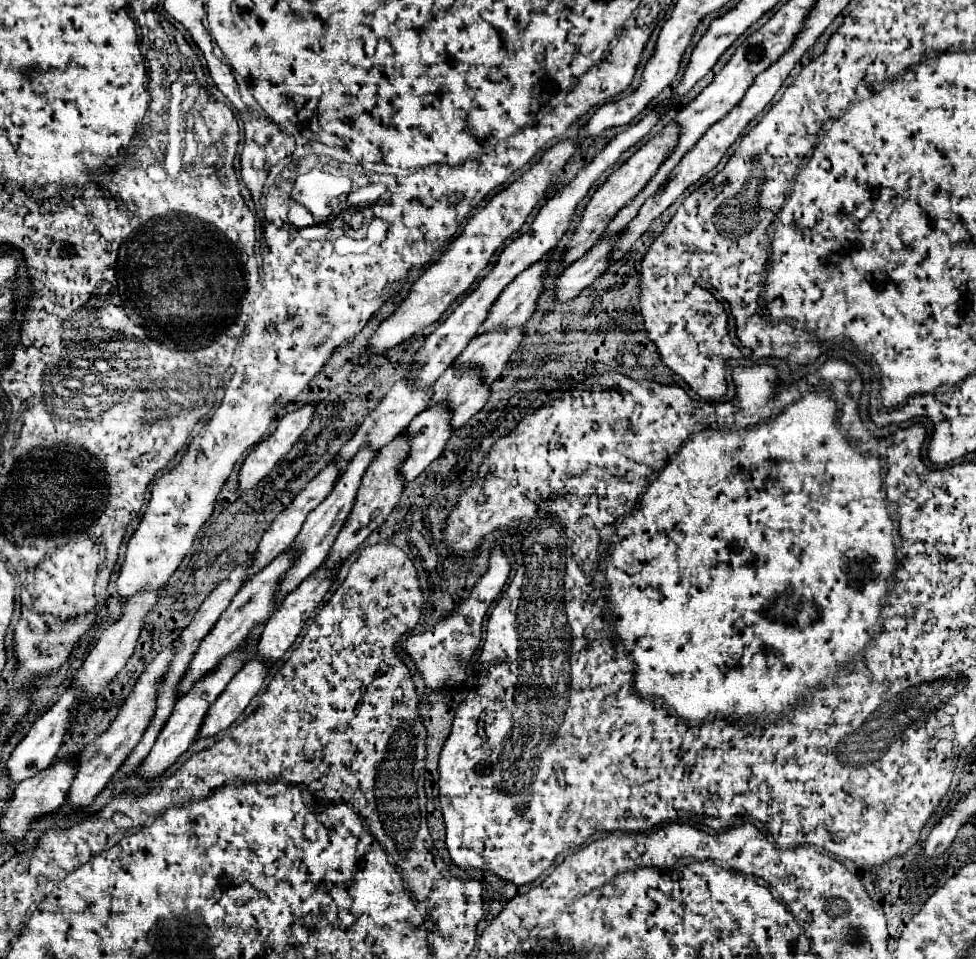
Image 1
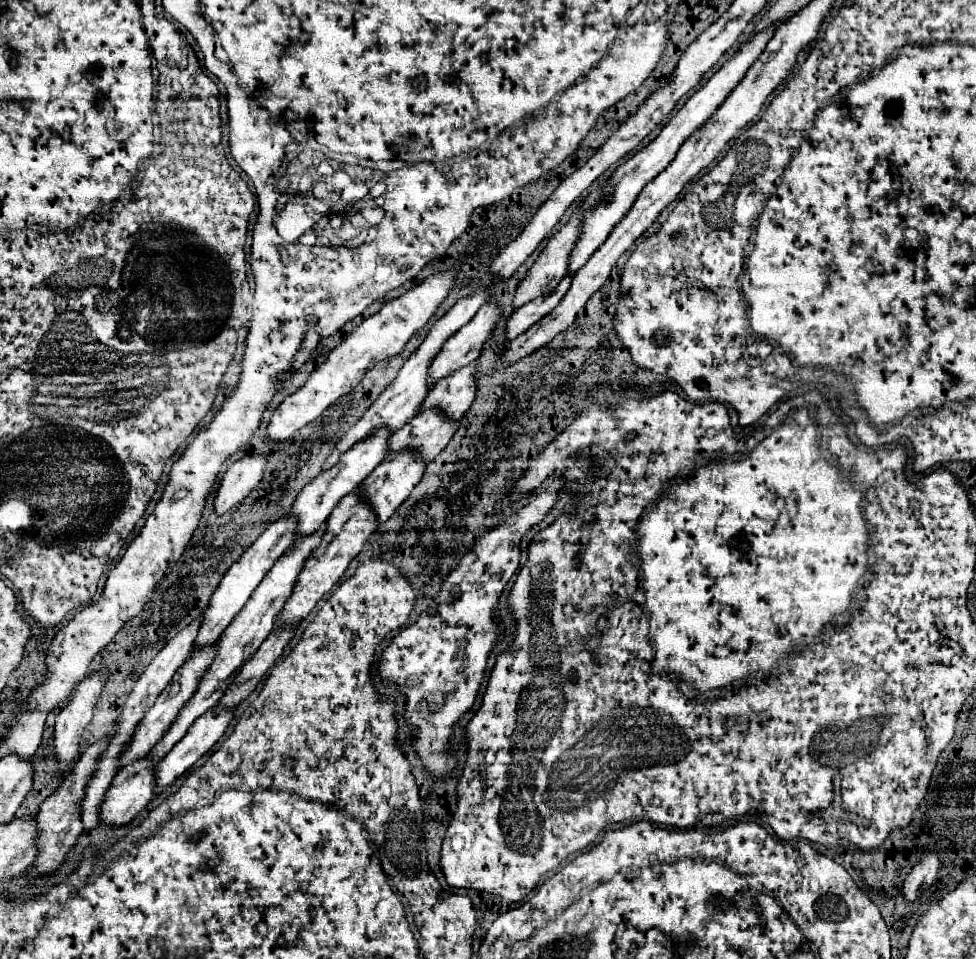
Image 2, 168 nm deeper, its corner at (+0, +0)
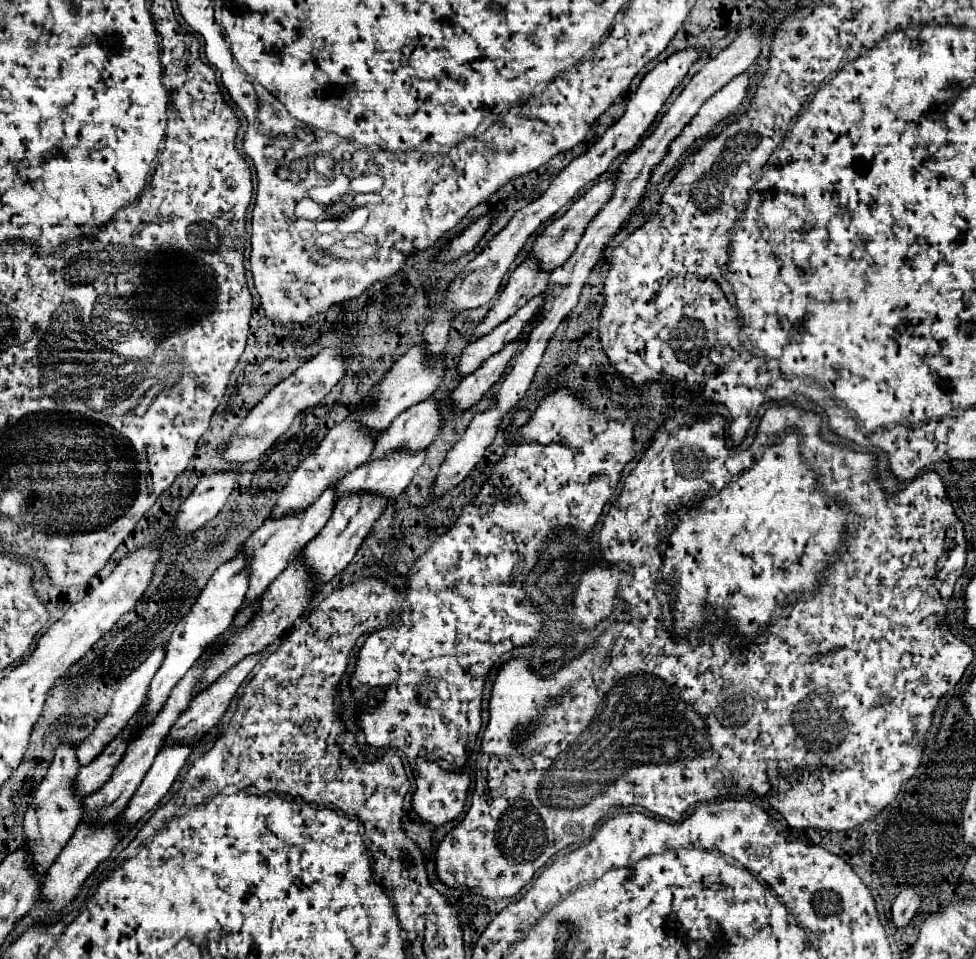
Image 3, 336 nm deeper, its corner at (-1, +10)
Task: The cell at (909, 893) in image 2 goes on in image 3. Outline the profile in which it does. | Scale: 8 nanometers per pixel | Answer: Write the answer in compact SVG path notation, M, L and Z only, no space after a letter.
M909 887L909 889L903 889L897 899L893 901L893 907L891 907L891 915L893 915L893 923L895 927L905 927L909 925L909 921L913 919L915 911L919 909L921 905L921 893L915 887Z

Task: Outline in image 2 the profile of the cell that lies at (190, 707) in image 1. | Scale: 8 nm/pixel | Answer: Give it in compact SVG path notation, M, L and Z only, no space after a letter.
M148 757L126 765L116 773L104 805L100 805L100 823L106 827L124 827L154 799L154 765Z

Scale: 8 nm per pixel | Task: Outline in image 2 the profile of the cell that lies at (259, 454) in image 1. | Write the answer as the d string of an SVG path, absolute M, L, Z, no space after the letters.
M246 455L236 461L222 475L218 491L214 495L216 515L224 515L230 507L240 503L260 483L268 455Z

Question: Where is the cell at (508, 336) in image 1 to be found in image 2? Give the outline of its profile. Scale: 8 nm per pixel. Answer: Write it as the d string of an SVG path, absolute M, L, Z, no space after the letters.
M470 363L466 367L462 367L460 371L452 373L450 377L442 379L424 399L424 407L418 409L418 413L422 413L424 409L430 409L432 405L440 405L440 409L444 409L444 413L448 413L448 417L454 419L462 419L462 415L468 411L468 407L474 401L476 389L474 389L474 371L476 371L476 363Z

